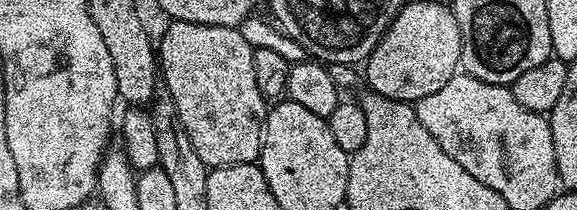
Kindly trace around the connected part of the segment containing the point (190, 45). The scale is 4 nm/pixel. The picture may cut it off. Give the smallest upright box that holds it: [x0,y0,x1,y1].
[158,21,266,168]

